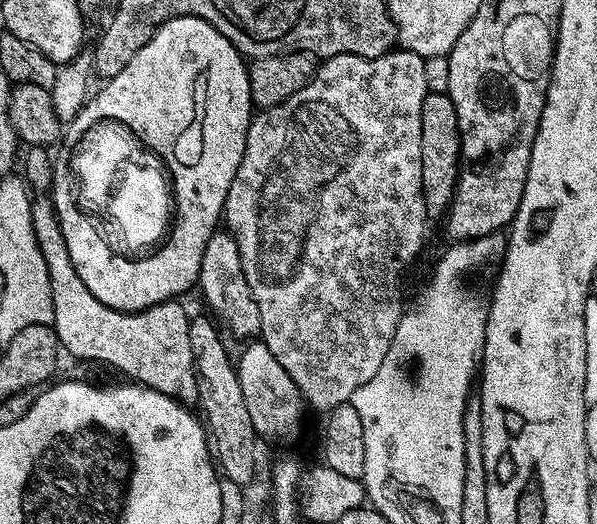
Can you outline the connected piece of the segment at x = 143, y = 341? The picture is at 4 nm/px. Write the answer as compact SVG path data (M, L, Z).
M50 195L35 196L31 201L33 234L48 266L52 284L53 329L58 347L79 360L96 360L124 372L128 381L142 384L191 406L199 399L199 379L193 362L193 346L189 346L189 312L175 300L166 300L140 312L122 312L97 302L89 294L89 286L81 282L61 234L55 202Z

